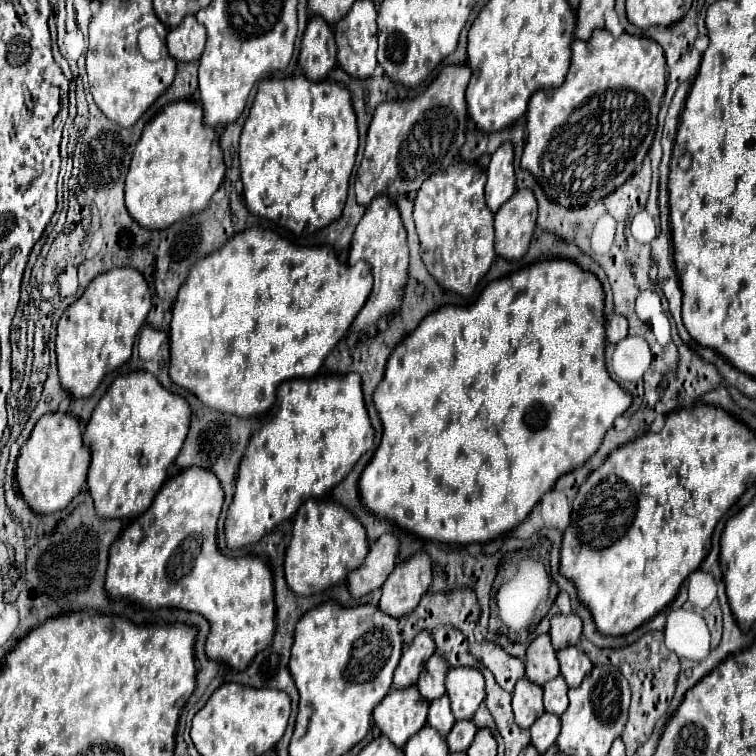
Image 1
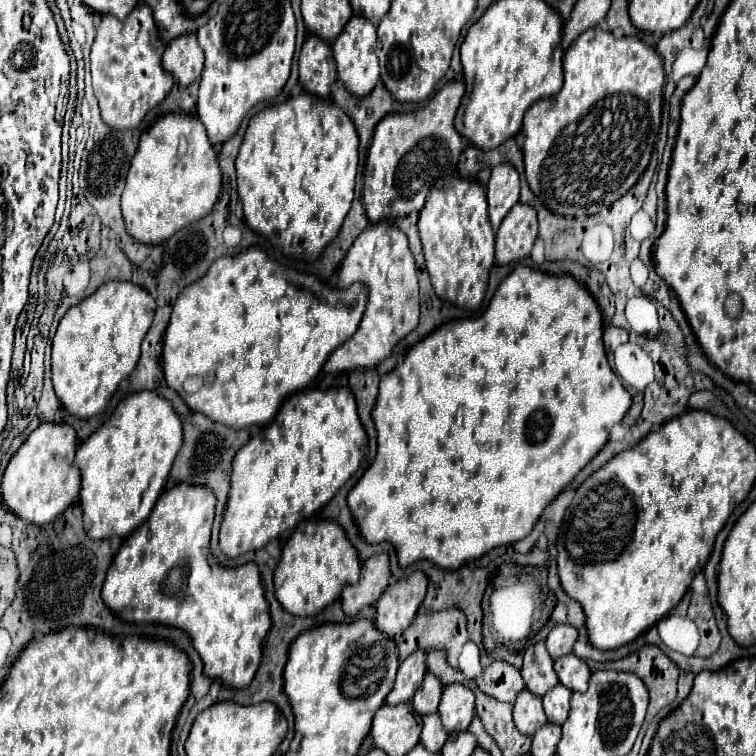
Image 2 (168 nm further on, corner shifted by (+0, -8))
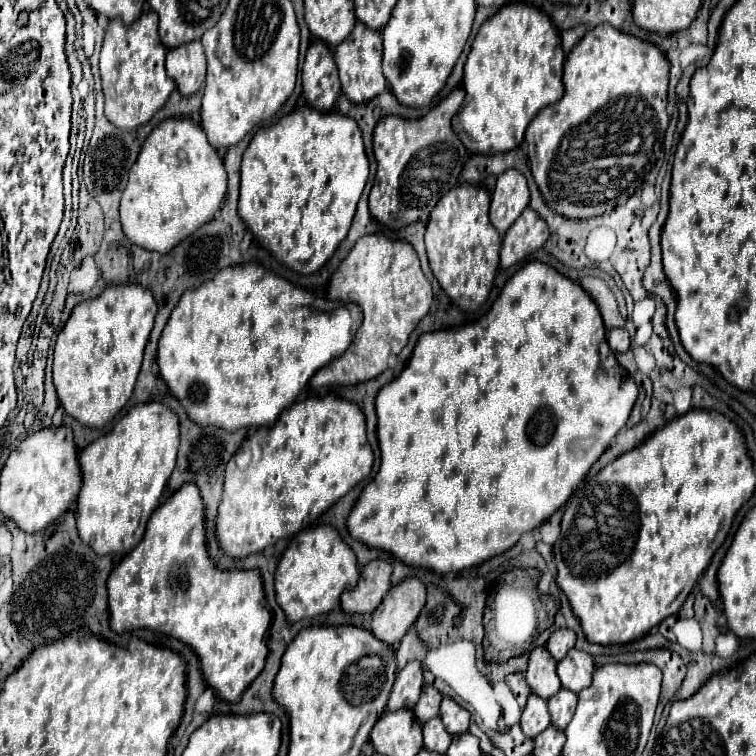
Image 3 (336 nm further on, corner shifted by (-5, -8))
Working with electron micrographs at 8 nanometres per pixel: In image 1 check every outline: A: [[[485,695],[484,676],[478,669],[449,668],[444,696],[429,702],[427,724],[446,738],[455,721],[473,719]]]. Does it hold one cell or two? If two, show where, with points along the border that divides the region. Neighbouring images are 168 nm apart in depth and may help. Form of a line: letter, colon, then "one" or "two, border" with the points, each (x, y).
A: two, border (445, 694), (449, 699), (451, 714), (456, 720)

